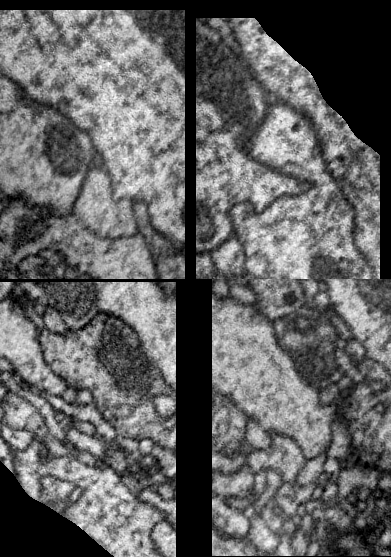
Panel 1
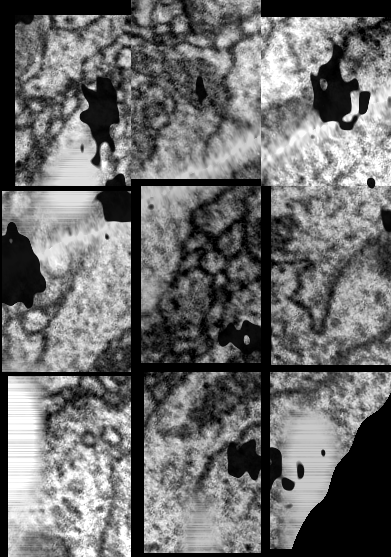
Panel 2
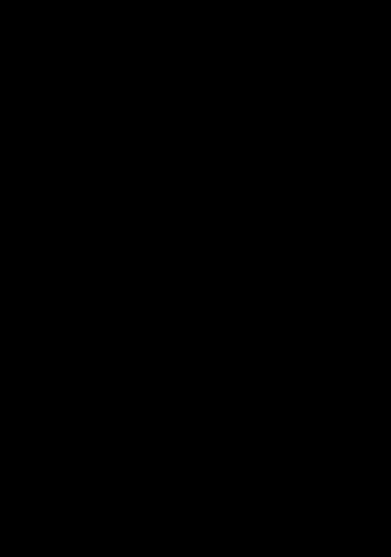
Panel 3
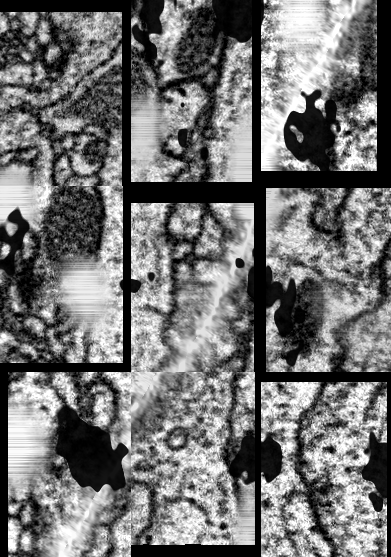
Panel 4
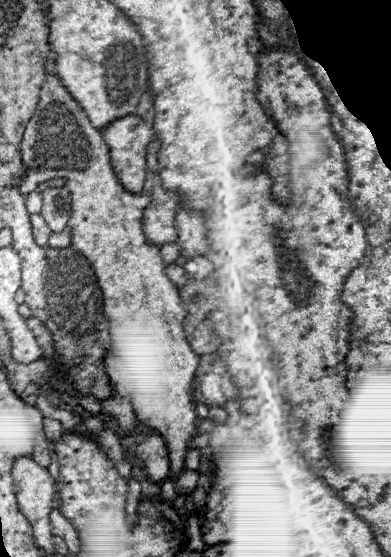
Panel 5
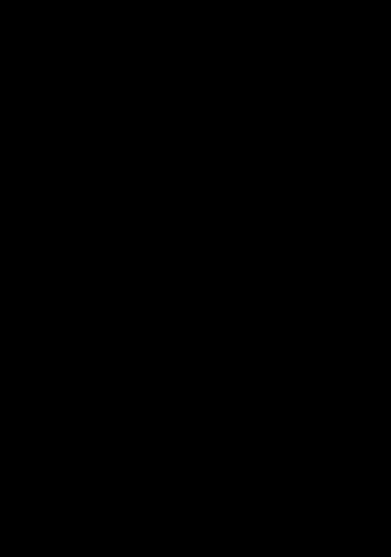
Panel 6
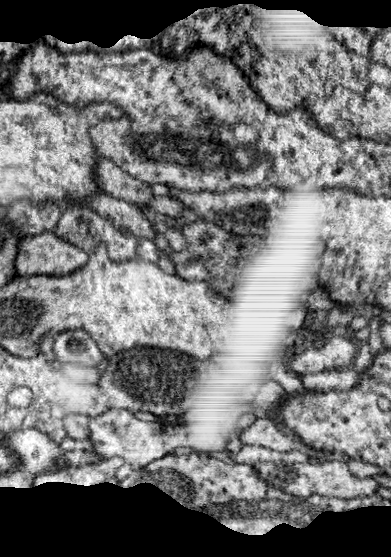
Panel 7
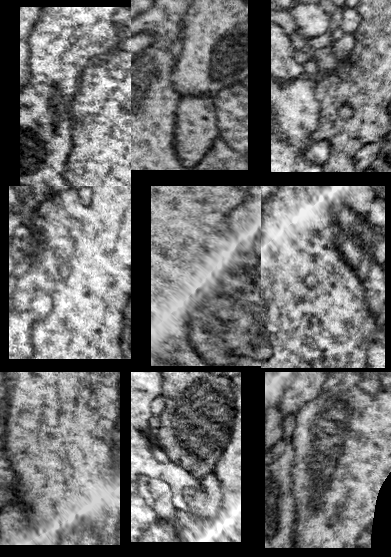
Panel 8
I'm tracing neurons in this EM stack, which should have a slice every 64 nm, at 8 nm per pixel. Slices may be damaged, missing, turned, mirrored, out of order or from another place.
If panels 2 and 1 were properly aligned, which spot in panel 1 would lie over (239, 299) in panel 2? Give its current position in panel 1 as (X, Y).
(254, 259)

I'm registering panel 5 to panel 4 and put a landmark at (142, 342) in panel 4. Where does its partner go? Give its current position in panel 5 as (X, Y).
(175, 359)

